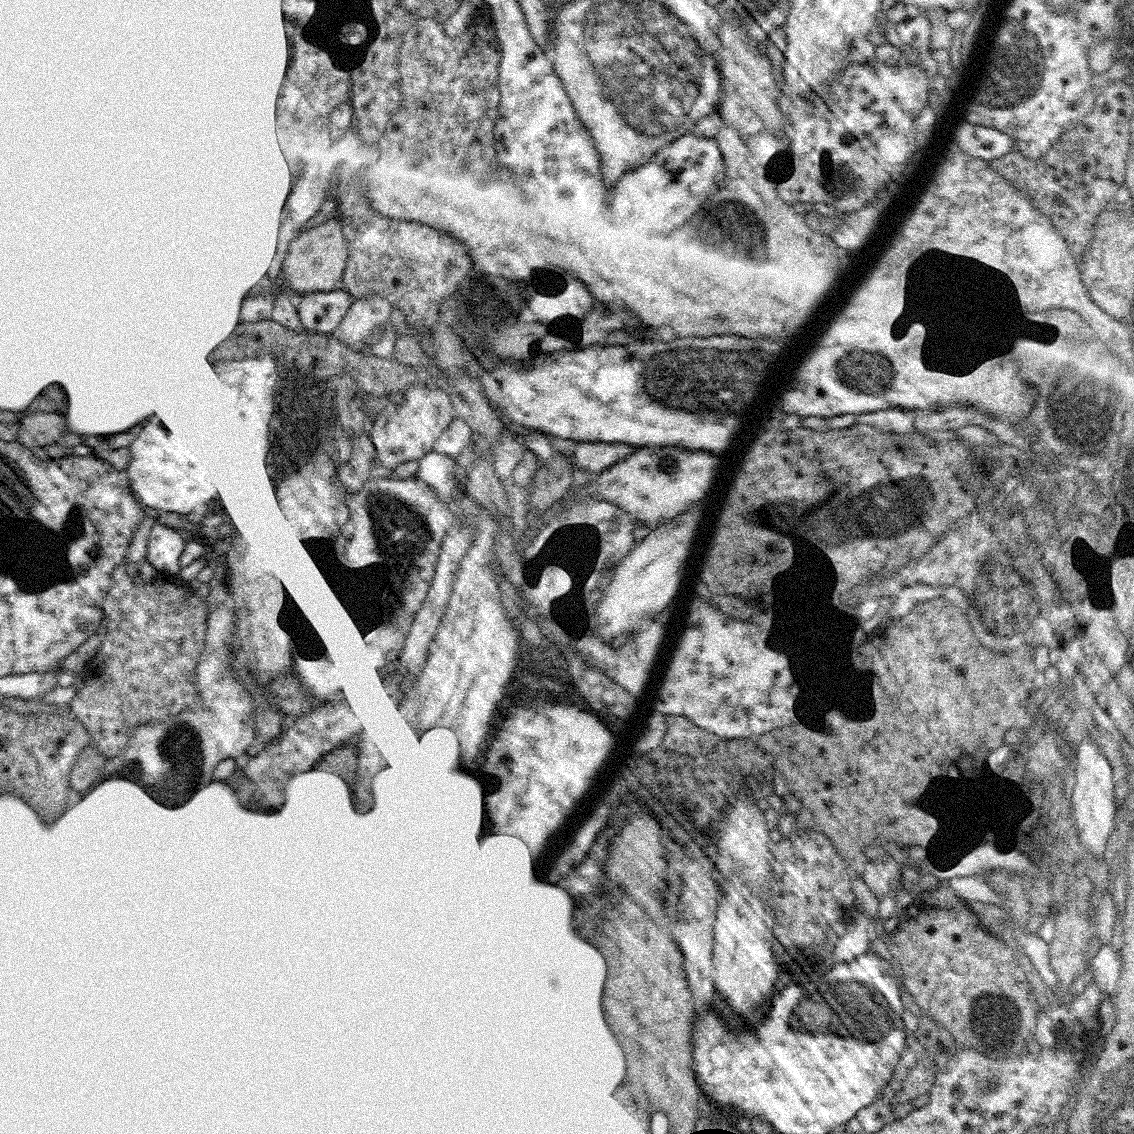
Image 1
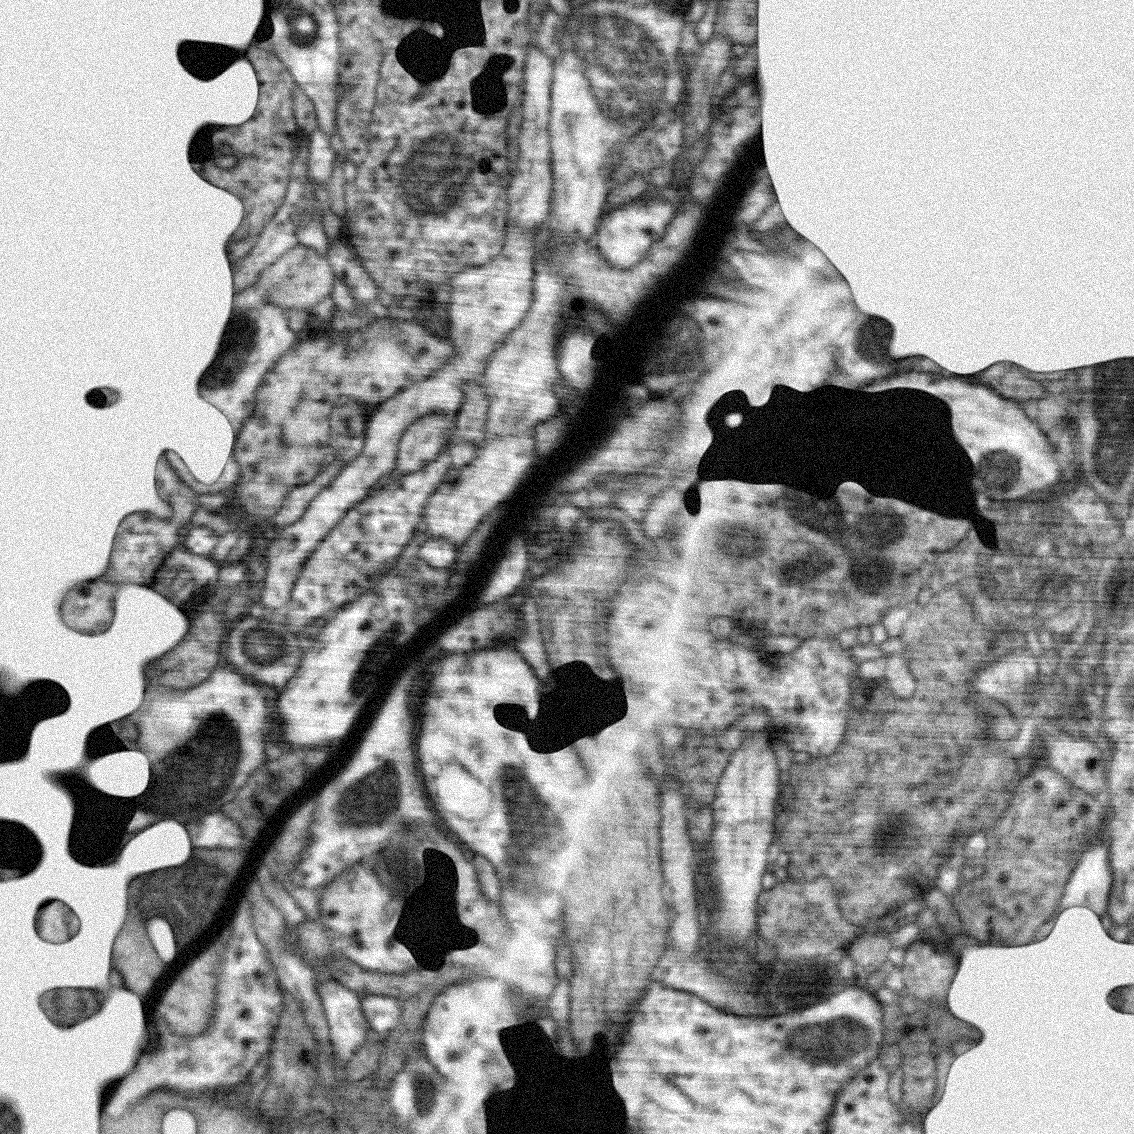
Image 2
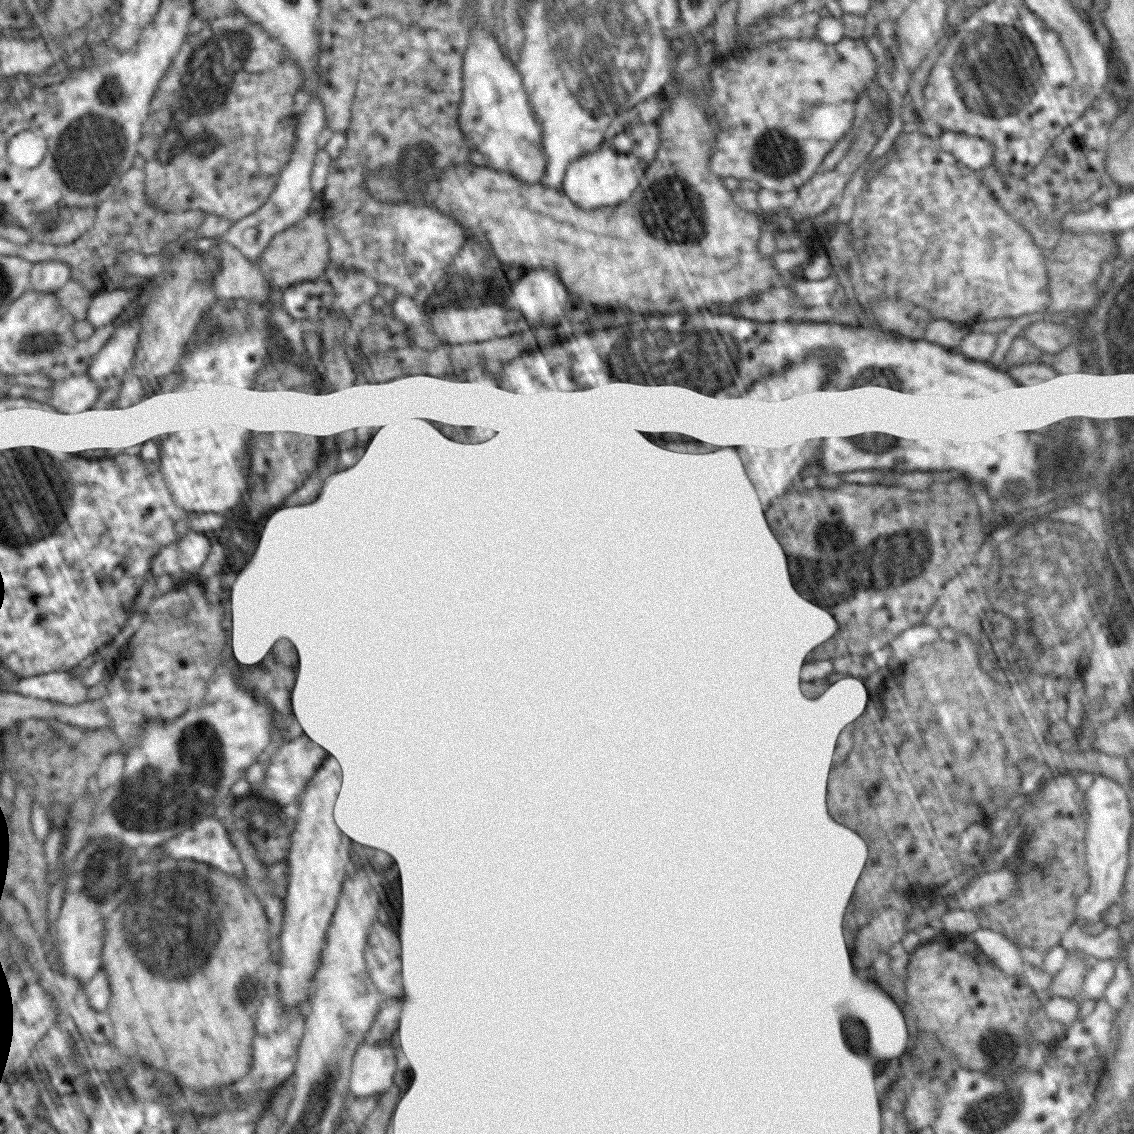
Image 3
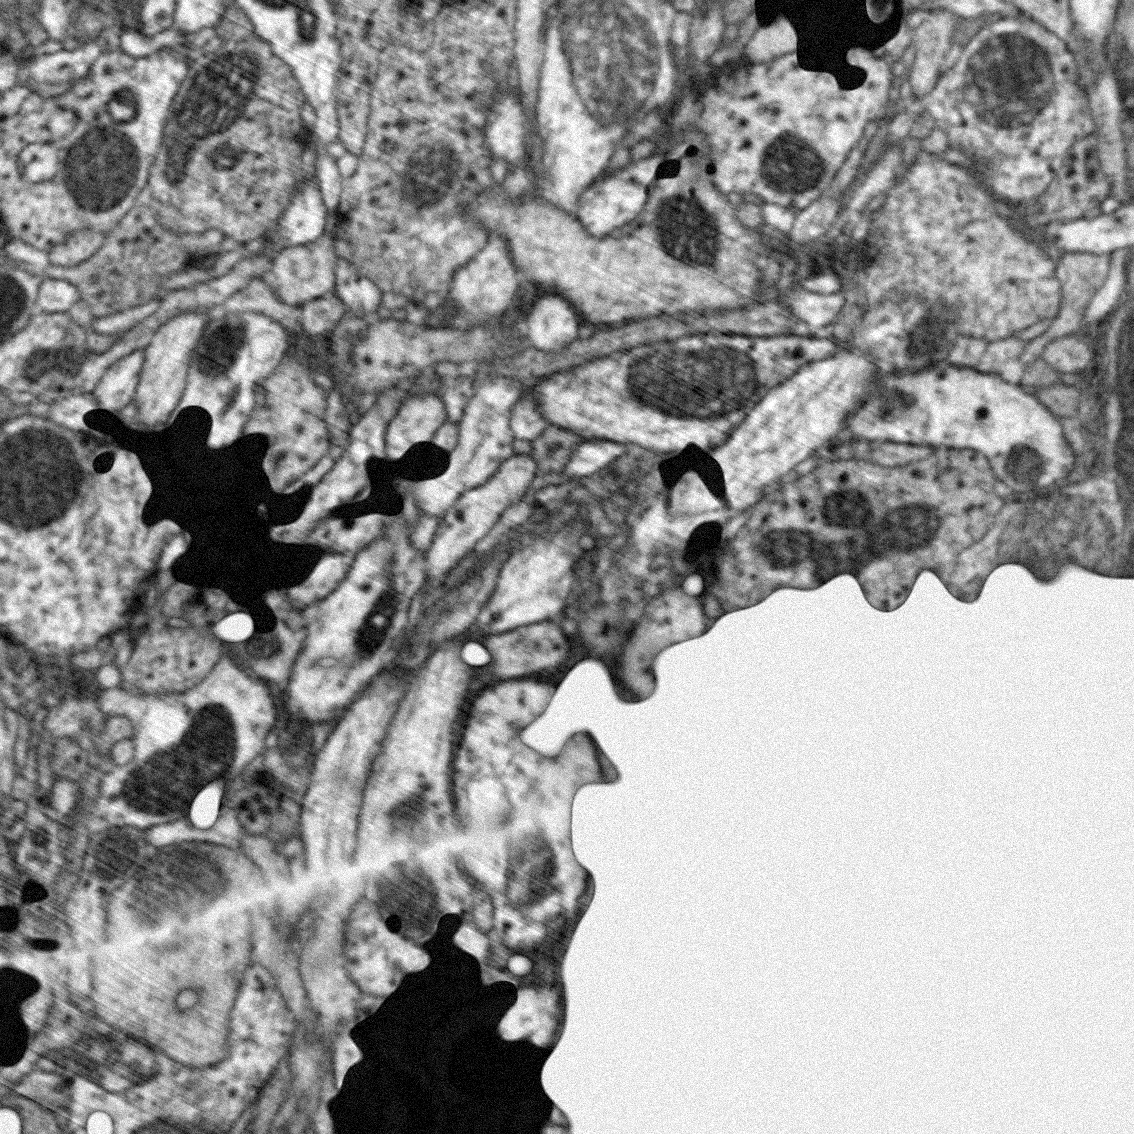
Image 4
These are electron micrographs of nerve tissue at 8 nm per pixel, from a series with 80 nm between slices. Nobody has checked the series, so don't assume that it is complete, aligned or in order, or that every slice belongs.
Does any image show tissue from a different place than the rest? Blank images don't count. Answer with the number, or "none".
none

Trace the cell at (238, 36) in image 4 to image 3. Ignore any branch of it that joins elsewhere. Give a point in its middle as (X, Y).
(210, 2)

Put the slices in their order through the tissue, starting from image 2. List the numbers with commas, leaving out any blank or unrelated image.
2, 4, 3, 1

